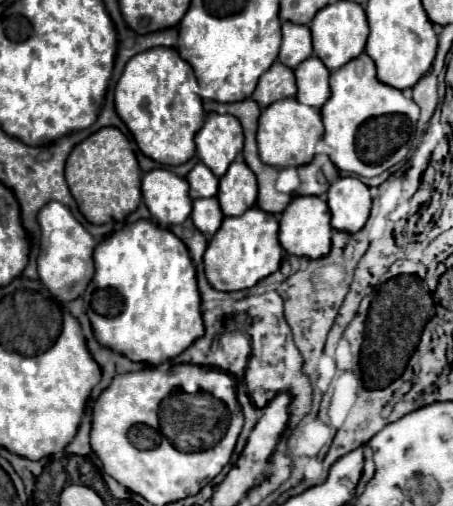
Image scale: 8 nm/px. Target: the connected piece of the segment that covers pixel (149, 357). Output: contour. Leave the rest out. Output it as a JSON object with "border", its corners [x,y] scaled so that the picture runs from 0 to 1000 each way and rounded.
{"border":[[[302,435],[223,474],[210,490],[205,510],[210,545],[196,559],[185,589],[201,589],[205,583],[192,625],[201,632],[210,668],[223,684],[267,696],[285,711],[347,723],[395,704],[435,668],[448,664],[444,585],[435,569],[430,526],[422,518],[413,486],[377,455],[355,451],[333,435]]]}

